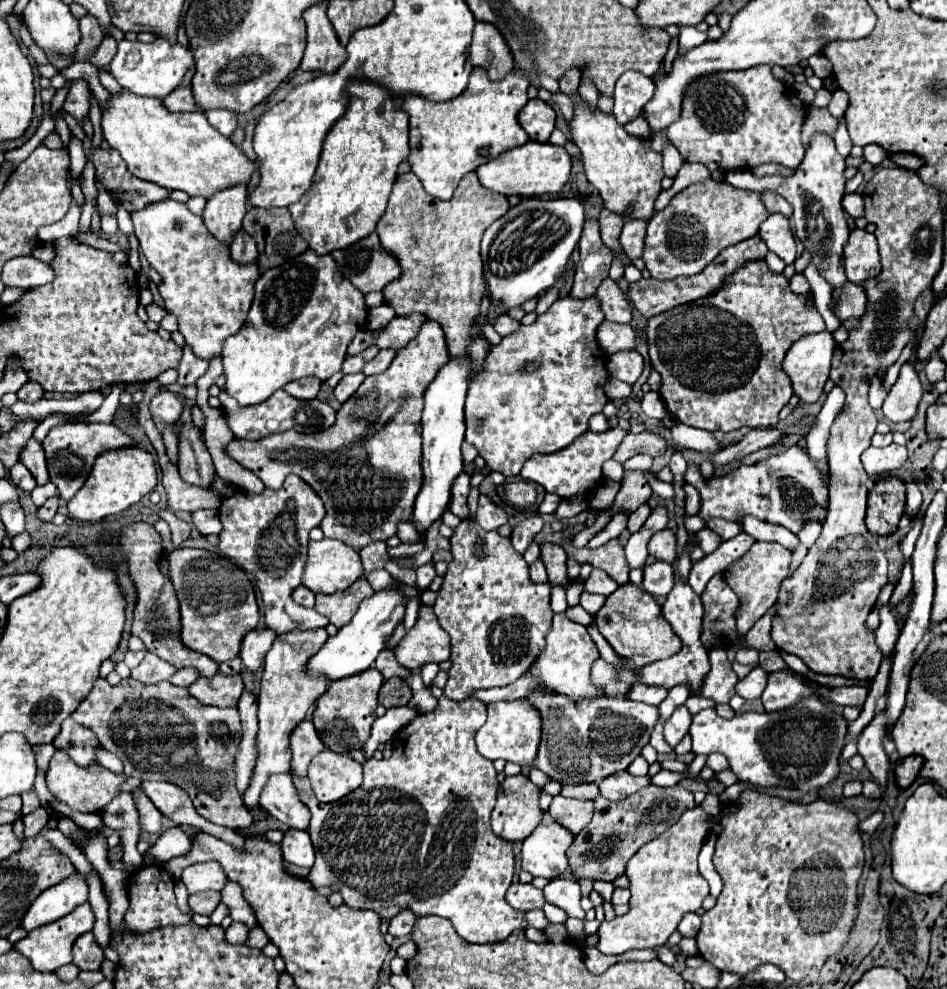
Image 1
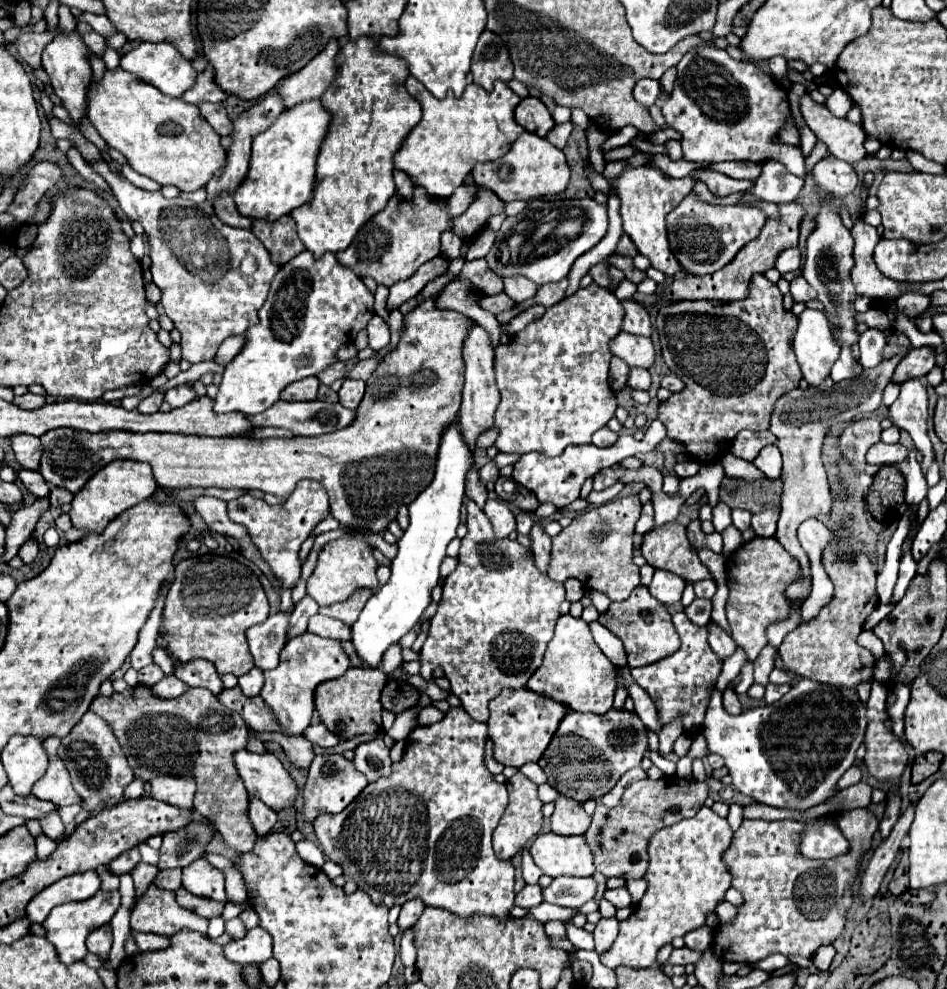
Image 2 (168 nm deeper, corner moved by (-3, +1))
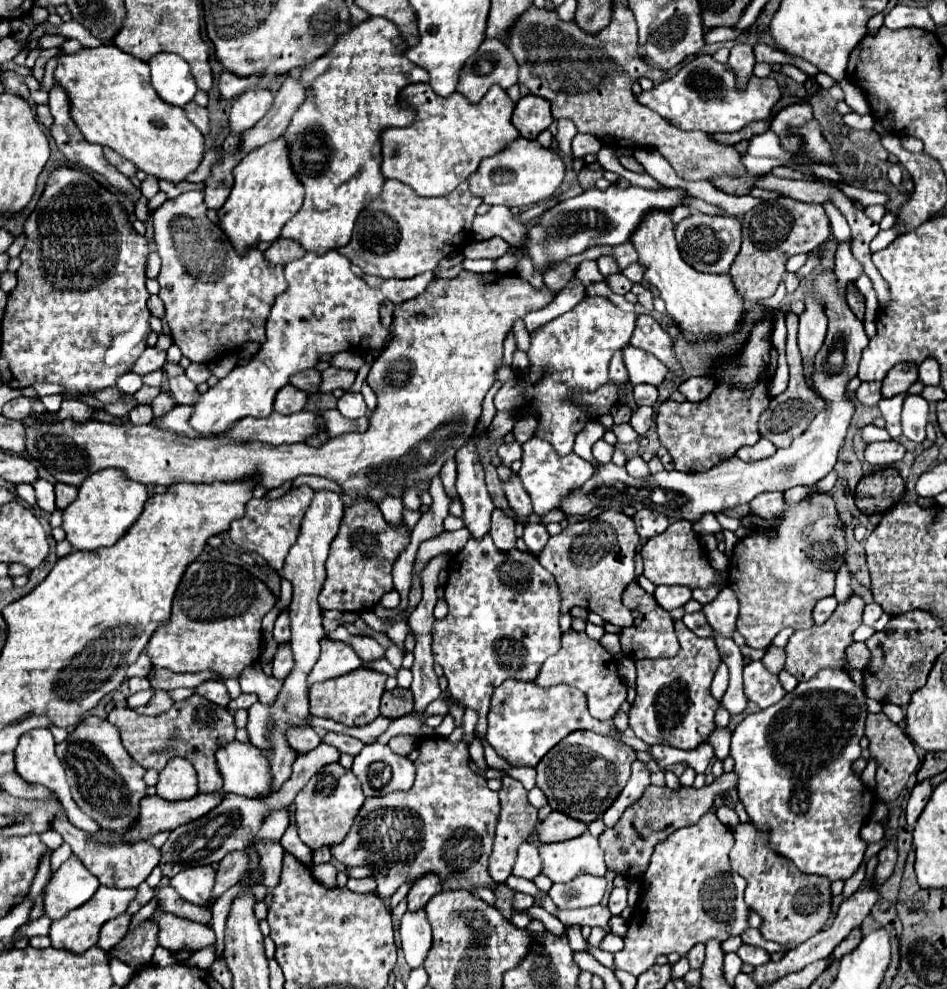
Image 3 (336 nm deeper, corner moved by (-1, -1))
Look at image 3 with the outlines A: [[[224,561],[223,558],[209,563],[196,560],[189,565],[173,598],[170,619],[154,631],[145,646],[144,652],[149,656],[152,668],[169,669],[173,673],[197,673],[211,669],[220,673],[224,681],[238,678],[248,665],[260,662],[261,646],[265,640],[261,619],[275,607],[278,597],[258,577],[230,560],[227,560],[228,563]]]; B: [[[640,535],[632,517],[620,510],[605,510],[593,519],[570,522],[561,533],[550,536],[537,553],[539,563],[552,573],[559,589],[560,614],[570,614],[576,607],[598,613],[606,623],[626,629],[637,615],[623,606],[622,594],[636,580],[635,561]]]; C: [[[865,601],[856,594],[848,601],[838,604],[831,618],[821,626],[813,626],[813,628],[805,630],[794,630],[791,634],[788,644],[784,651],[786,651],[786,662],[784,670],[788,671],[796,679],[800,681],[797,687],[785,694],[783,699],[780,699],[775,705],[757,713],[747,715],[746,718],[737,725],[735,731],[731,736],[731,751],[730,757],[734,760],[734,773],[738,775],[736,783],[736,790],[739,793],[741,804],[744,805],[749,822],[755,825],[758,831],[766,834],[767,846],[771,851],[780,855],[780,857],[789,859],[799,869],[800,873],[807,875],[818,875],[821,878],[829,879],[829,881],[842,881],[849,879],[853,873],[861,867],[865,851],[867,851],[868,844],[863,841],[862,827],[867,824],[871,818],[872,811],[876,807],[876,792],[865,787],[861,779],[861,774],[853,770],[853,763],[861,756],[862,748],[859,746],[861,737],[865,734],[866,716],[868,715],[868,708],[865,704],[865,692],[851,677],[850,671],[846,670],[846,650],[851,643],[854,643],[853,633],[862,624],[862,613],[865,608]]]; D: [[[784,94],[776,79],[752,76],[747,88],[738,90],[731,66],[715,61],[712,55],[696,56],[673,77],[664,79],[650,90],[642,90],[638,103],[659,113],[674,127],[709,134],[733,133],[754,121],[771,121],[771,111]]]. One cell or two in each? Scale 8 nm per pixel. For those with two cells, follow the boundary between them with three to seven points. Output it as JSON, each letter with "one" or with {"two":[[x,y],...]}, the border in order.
{"A":"one","B":"one","C":{"two":[[844,669],[822,668],[807,680],[800,682]]},"D":"one"}

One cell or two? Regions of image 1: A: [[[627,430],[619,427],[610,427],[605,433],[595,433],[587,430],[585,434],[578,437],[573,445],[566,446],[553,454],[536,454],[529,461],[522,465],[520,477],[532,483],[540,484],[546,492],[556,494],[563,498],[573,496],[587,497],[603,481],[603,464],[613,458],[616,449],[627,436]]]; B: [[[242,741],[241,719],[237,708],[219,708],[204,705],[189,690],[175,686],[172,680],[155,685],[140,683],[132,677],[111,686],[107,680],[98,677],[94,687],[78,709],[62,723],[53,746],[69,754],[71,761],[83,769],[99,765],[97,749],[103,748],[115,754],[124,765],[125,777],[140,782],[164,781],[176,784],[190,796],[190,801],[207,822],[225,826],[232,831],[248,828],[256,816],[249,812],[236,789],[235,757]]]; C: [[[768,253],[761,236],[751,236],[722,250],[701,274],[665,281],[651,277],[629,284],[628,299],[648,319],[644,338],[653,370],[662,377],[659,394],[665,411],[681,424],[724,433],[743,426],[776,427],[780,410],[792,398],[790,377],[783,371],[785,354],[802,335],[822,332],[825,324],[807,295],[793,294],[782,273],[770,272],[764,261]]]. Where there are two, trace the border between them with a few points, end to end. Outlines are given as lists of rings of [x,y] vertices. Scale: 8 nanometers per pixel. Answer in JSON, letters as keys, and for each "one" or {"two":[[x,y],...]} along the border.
{"A":"one","B":{"two":[[70,717],[78,723],[89,727],[94,732],[100,747]]},"C":{"two":[[763,261],[750,260],[745,263],[724,281],[716,293],[681,303],[648,319]]}}

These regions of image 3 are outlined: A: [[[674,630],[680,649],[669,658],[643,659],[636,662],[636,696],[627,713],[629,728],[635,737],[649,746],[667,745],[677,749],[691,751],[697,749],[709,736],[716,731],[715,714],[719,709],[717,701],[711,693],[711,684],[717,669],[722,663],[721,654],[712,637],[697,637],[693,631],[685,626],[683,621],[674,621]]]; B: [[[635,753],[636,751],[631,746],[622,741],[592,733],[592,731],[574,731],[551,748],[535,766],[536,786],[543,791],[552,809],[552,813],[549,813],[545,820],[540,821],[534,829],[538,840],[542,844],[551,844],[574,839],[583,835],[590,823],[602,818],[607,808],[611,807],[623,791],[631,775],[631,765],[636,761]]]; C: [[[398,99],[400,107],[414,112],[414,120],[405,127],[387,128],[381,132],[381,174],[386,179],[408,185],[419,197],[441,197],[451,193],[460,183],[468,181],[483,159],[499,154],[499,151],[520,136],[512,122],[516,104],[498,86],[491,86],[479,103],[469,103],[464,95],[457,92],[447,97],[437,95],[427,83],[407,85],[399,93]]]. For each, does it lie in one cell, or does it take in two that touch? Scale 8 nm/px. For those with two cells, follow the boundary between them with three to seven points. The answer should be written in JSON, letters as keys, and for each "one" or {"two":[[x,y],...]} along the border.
{"A":"one","B":{"two":[[552,811],[559,810],[587,826]]},"C":"one"}

